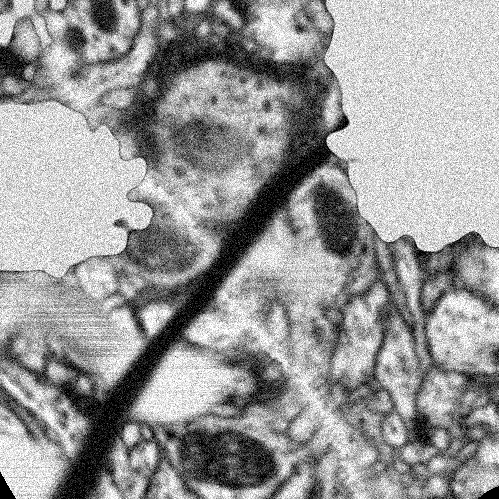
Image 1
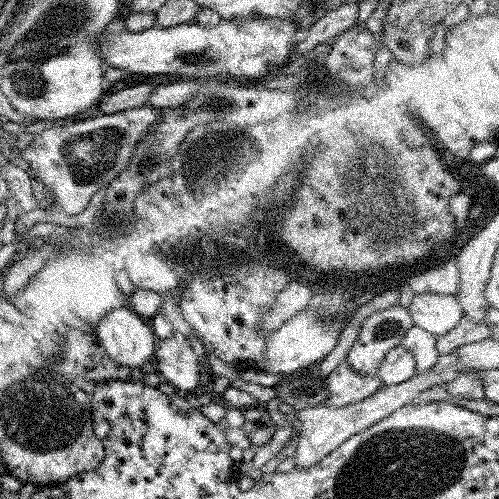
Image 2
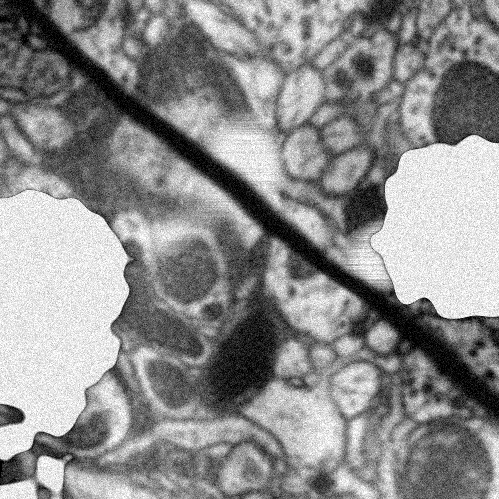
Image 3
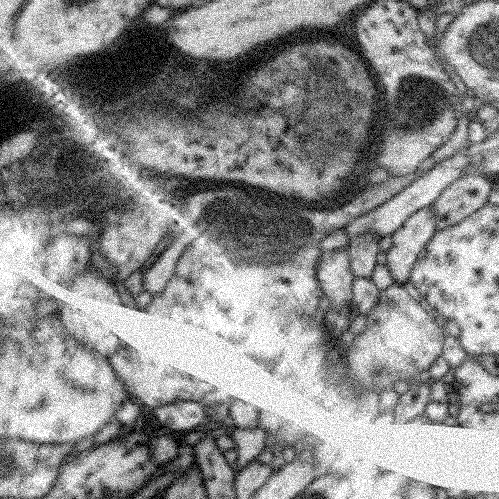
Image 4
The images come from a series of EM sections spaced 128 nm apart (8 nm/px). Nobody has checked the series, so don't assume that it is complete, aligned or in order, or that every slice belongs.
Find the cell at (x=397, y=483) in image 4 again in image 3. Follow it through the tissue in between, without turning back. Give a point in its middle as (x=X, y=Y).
(x=409, y=61)

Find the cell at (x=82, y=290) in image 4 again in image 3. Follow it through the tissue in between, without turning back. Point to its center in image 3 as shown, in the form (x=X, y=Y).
(x=355, y=387)

